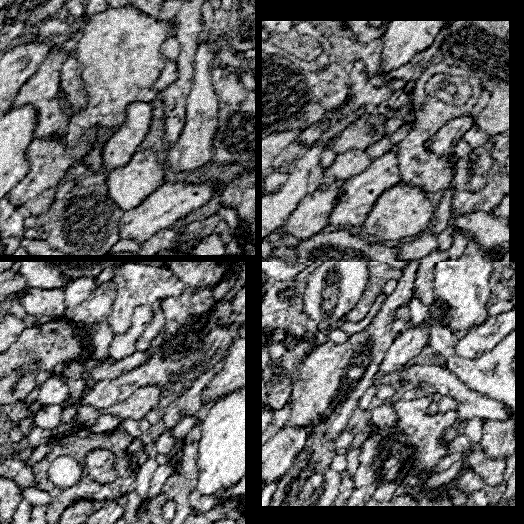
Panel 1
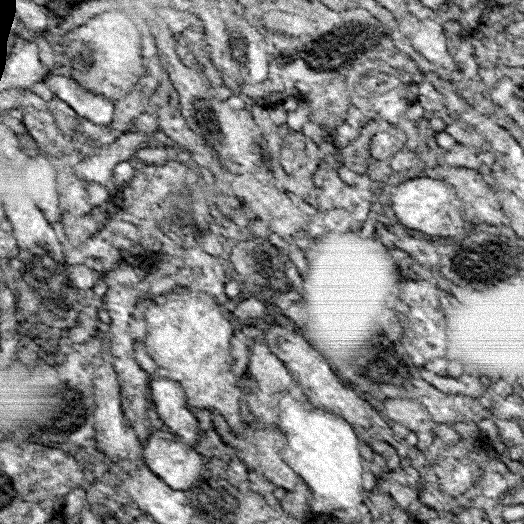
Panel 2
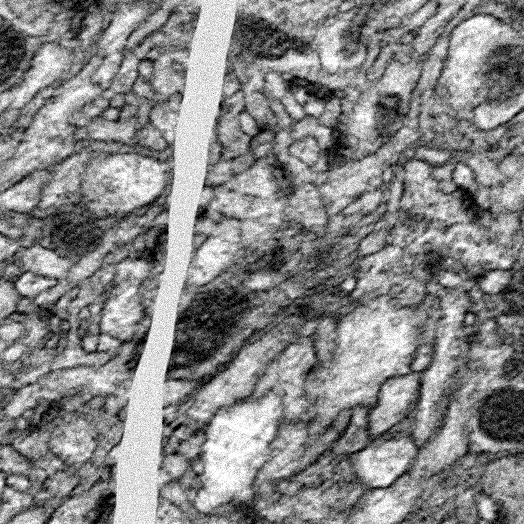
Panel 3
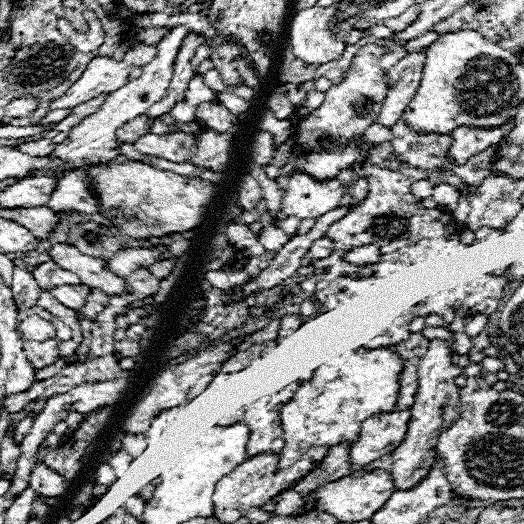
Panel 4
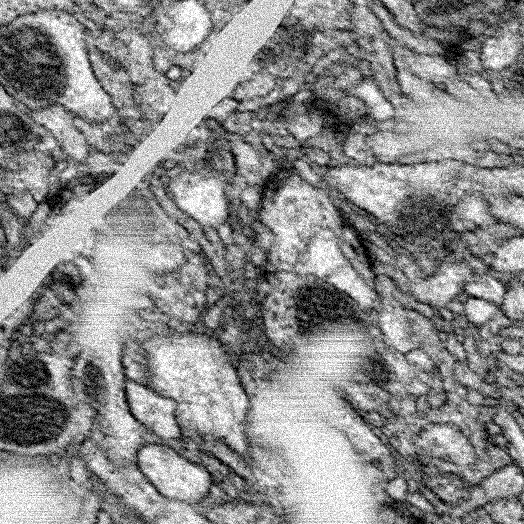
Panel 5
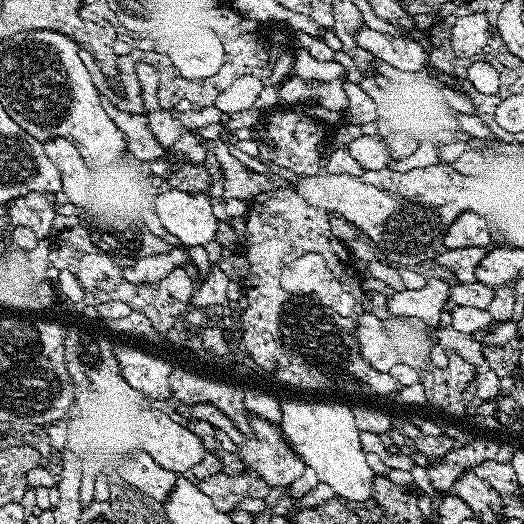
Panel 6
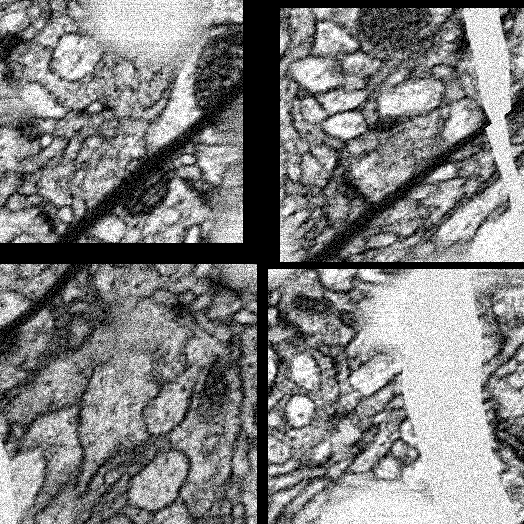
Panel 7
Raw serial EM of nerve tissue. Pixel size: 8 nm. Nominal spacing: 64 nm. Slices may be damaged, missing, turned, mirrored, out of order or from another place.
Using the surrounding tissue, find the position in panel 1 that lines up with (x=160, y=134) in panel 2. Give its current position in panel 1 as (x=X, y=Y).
(x=408, y=368)

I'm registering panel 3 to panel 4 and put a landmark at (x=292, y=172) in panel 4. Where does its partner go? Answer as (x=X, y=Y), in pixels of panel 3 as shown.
(x=345, y=175)

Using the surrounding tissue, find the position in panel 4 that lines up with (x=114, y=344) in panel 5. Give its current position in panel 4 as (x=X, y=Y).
(x=425, y=372)

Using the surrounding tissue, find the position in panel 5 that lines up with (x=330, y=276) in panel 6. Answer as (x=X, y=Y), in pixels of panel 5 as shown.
(x=342, y=262)

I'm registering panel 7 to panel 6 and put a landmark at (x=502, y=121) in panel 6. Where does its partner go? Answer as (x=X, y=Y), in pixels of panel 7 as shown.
(x=288, y=454)

